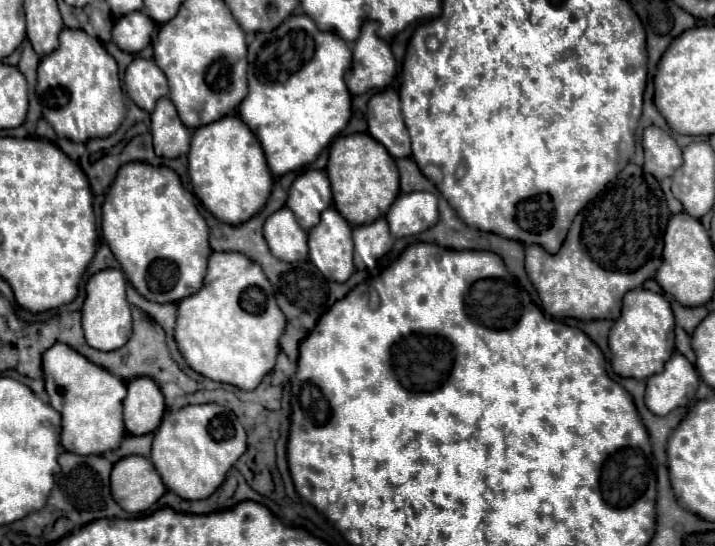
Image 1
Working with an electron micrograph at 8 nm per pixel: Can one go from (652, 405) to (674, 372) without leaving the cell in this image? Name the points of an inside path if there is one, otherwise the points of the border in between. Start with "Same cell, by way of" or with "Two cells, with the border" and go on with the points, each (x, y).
Same cell, by way of (666, 404), (683, 380)

